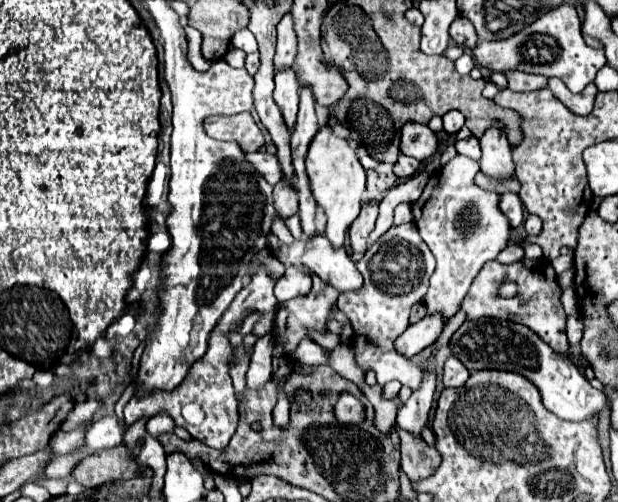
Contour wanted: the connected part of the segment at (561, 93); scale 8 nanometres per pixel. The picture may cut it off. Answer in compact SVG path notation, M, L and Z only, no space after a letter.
M551 77L551 79L549 79L549 89L553 91L553 95L555 95L569 111L573 111L573 113L577 113L577 115L587 115L587 113L591 113L593 101L595 101L595 93L597 93L595 83L589 83L581 93L571 93L561 79Z

